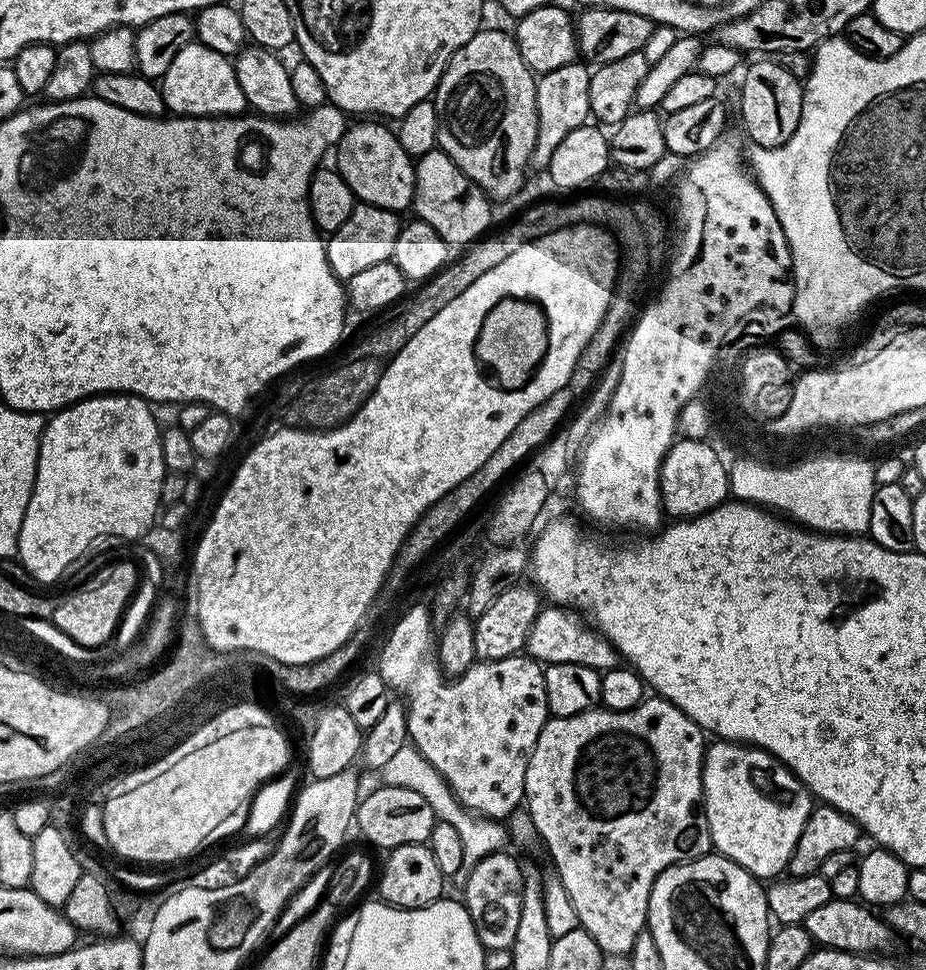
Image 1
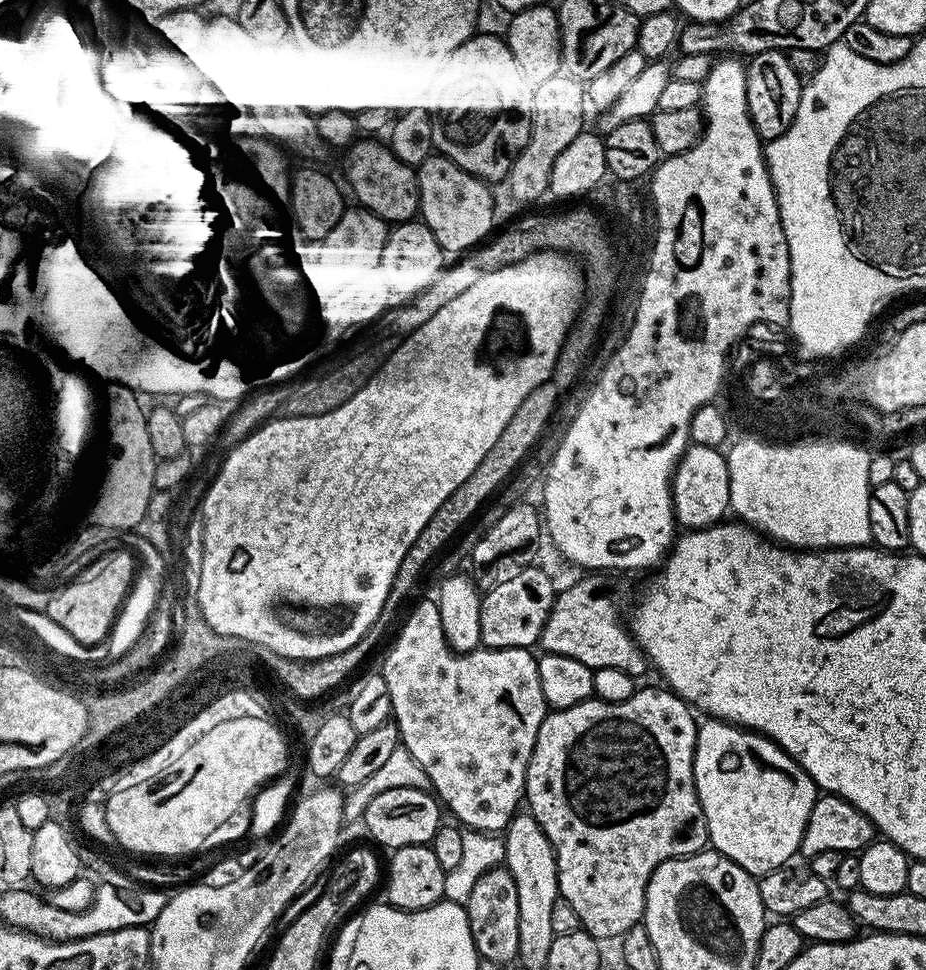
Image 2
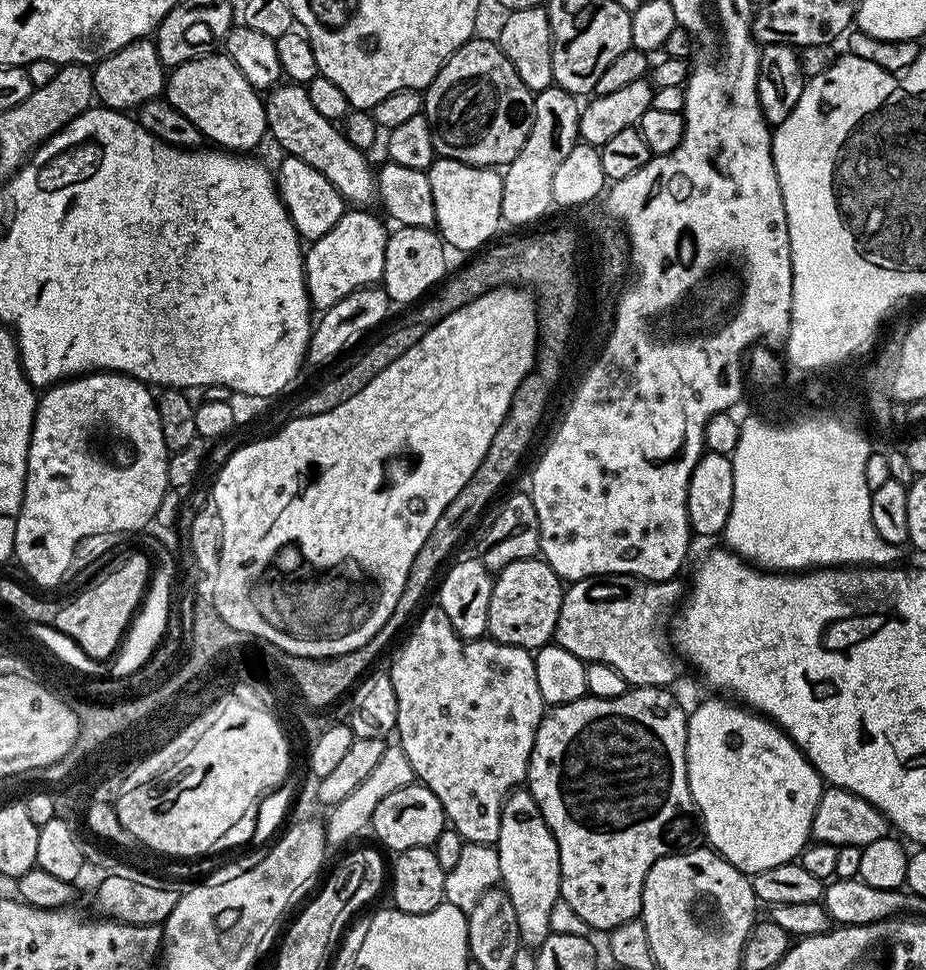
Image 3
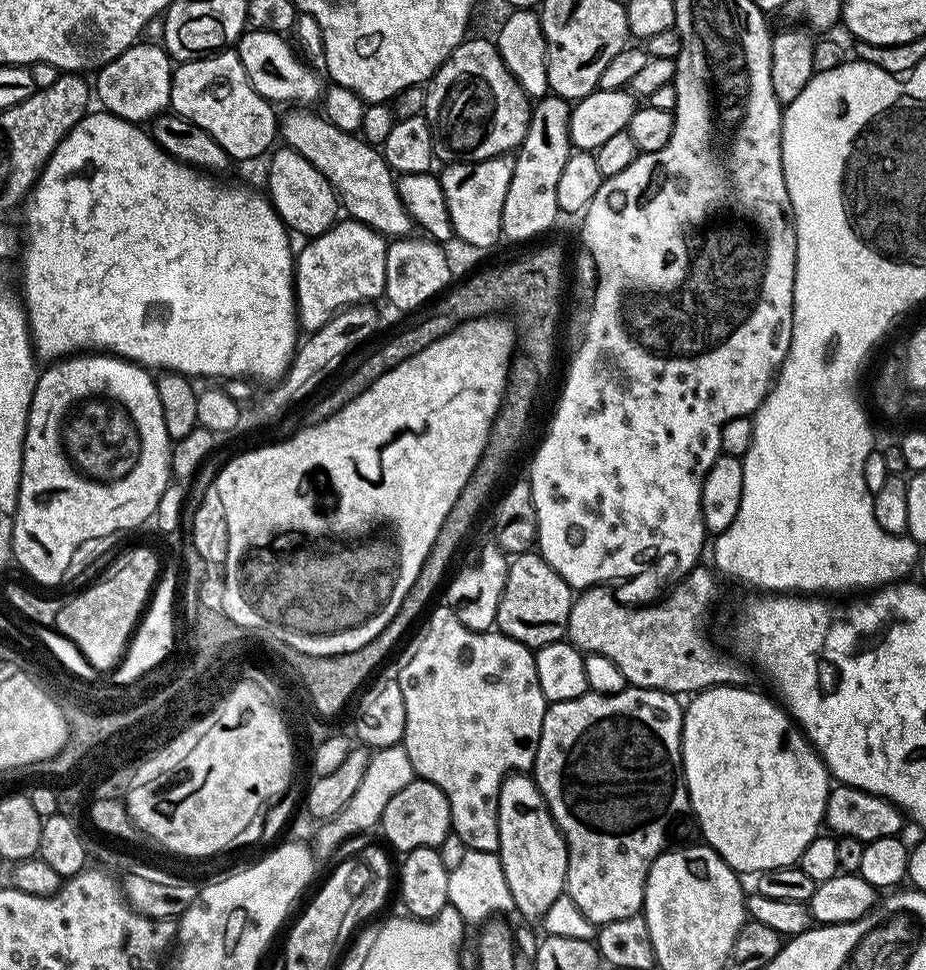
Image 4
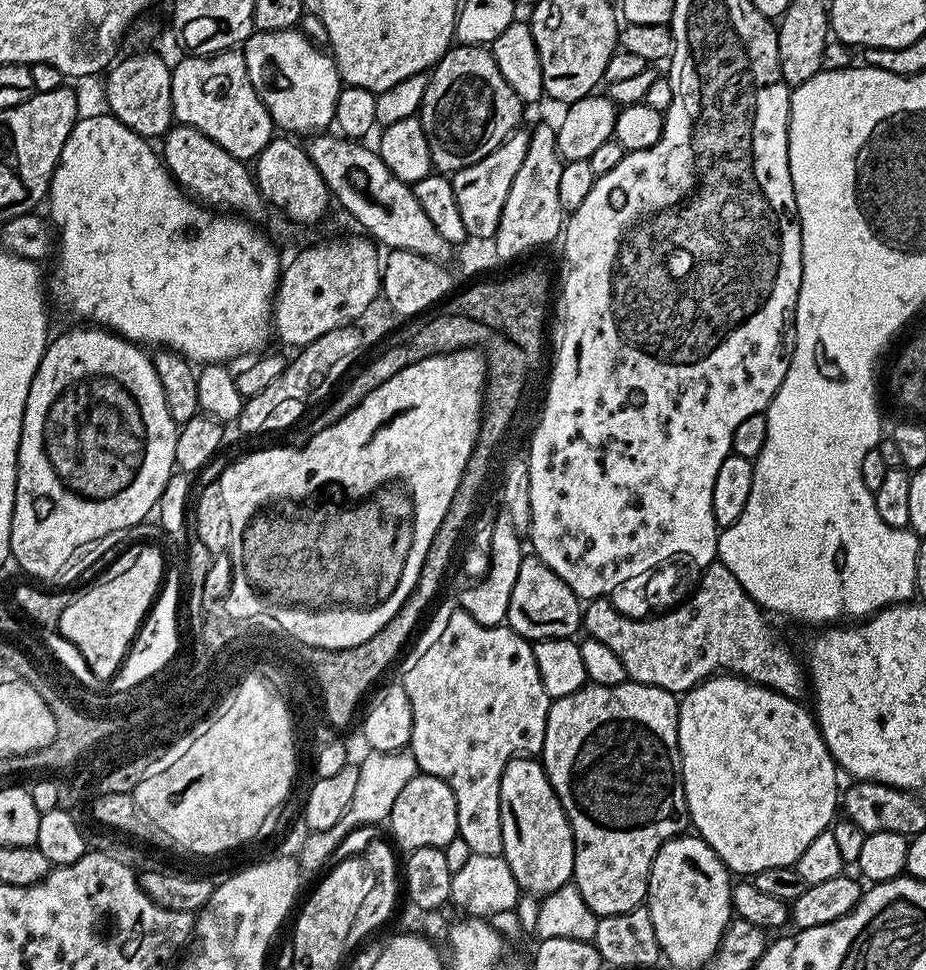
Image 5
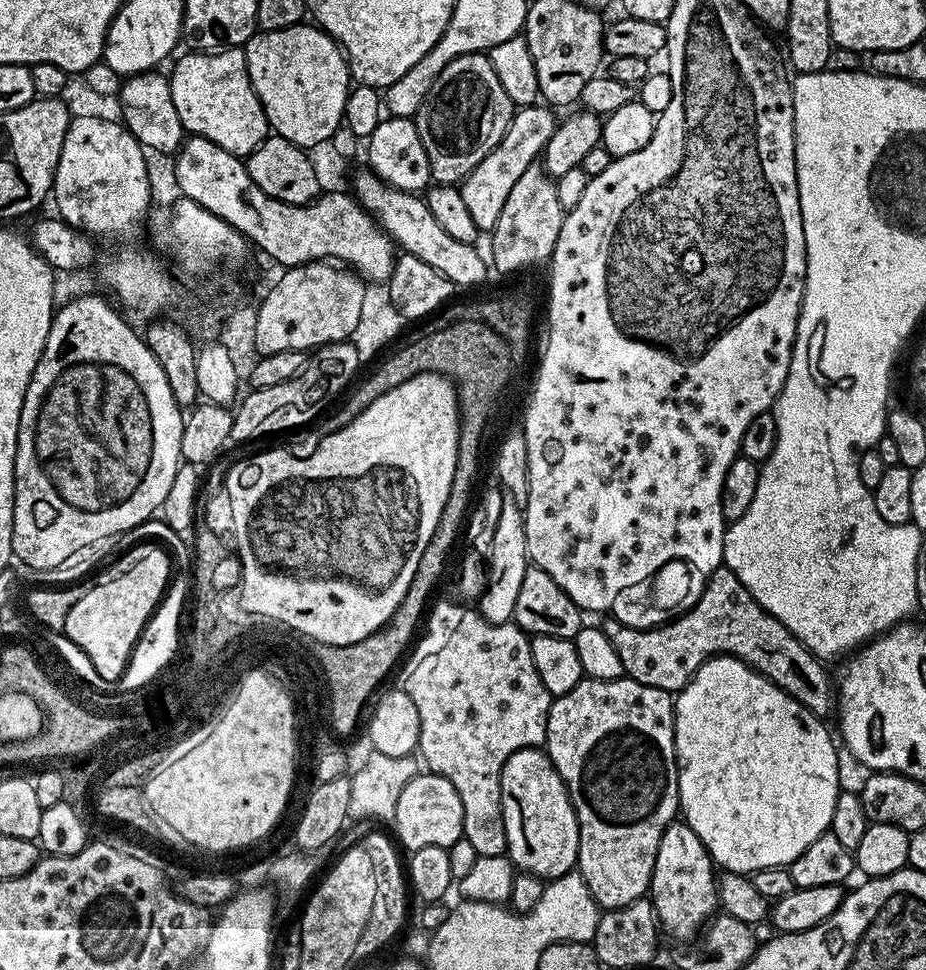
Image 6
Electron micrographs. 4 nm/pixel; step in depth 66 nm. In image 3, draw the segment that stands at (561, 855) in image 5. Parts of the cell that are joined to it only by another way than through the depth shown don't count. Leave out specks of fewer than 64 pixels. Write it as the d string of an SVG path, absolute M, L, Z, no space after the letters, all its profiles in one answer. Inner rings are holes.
M526 790L509 792L502 810L502 830L495 844L502 887L510 902L514 902L514 915L518 917L520 943L530 949L539 948L551 936L552 911L560 901L560 859L558 842L538 810L538 802Z

